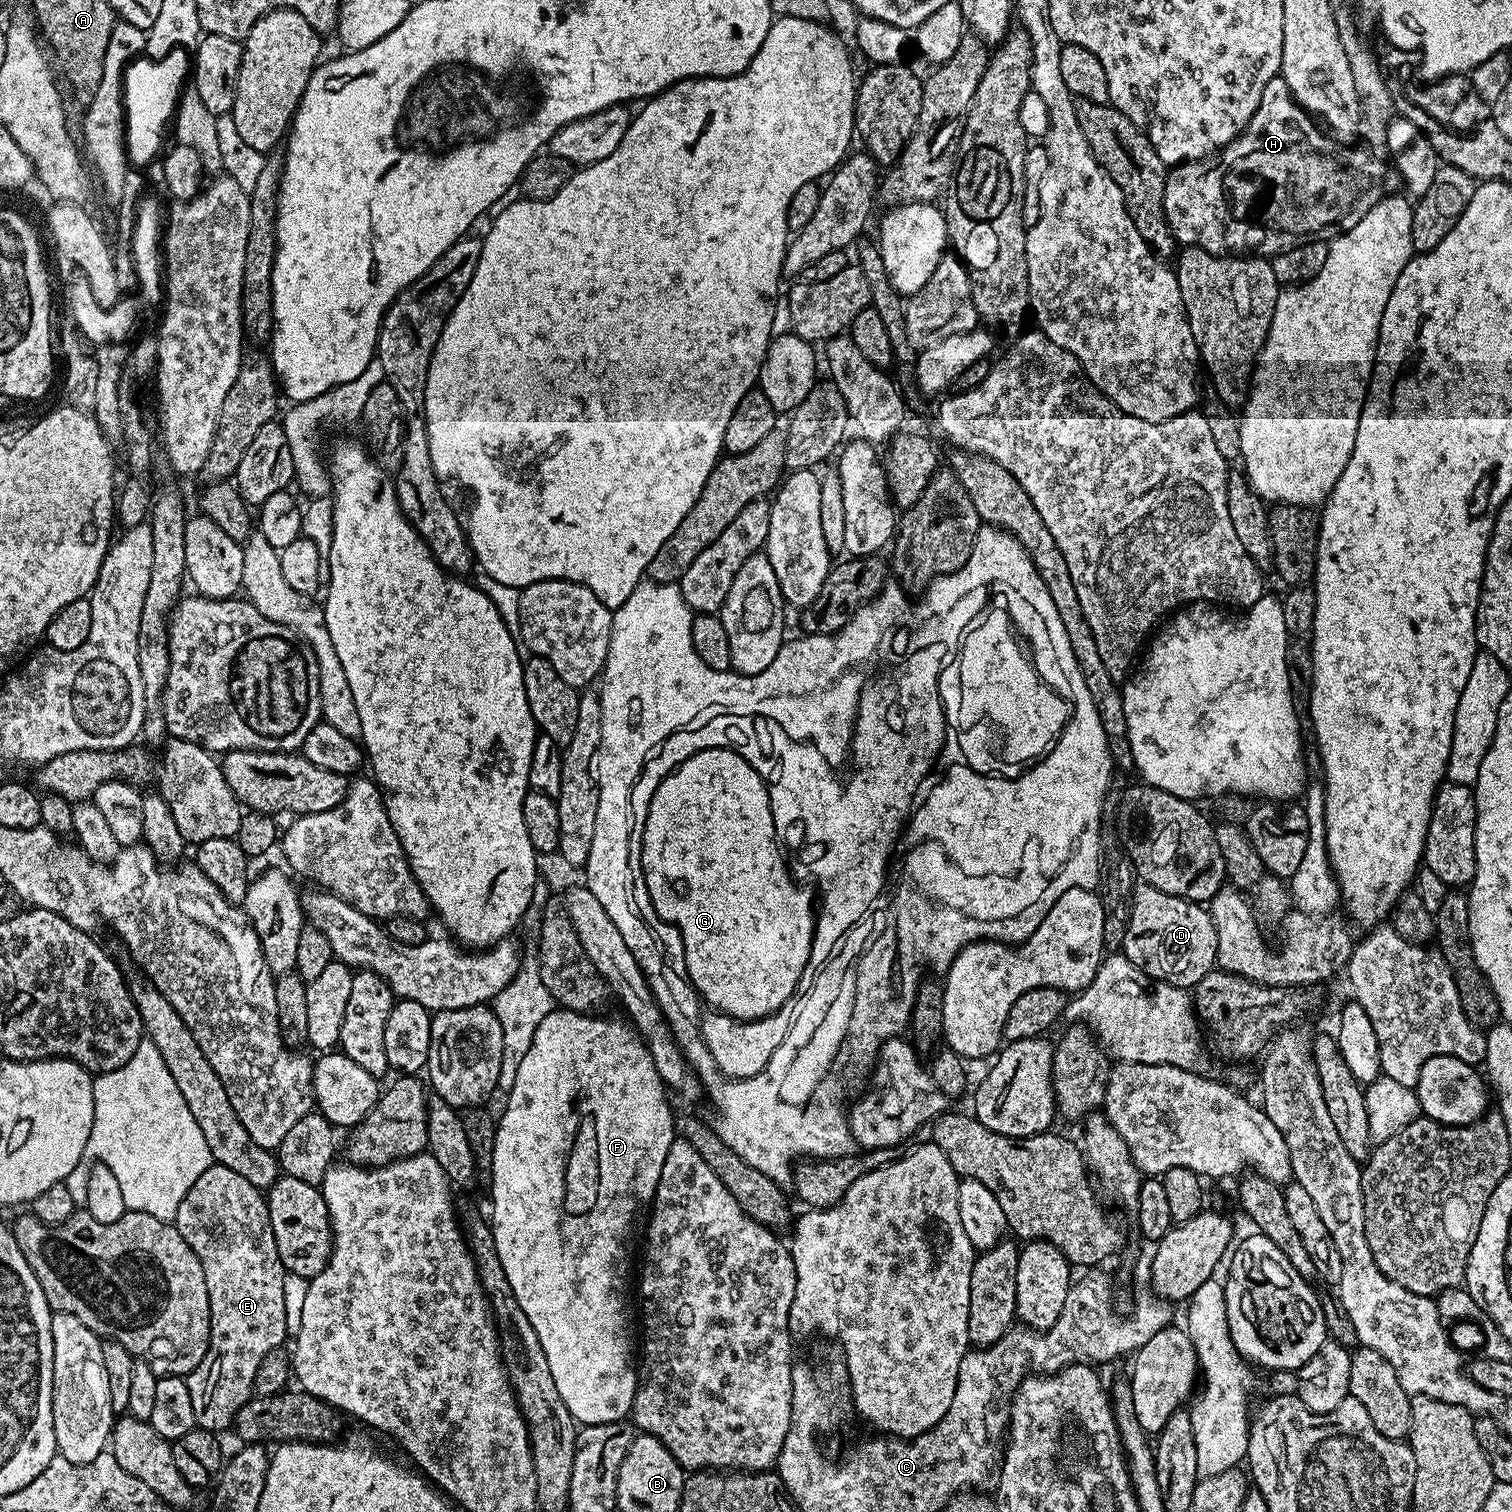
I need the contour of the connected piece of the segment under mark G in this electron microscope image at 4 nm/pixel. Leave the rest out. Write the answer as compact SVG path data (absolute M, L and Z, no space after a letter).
M707 748L698 754L694 754L690 758L686 758L686 762L682 762L669 774L663 782L658 786L658 790L654 790L654 798L650 798L650 806L648 807L648 817L646 818L646 830L642 834L642 866L644 867L644 878L646 887L650 892L650 898L653 899L653 904L656 907L658 915L666 922L677 927L681 932L682 942L685 944L685 962L688 967L687 979L690 981L692 988L702 997L703 1003L709 1009L732 1016L740 1021L756 1021L764 1016L770 1016L777 1012L788 999L791 999L798 990L799 979L806 975L808 968L808 960L811 958L812 939L815 936L815 924L817 915L817 905L814 903L814 896L808 892L803 892L801 885L793 879L792 873L789 871L789 865L786 863L786 858L780 853L780 844L776 841L776 816L772 813L772 800L768 797L768 788L764 785L762 777L756 773L757 765L751 759L744 759L731 748Z

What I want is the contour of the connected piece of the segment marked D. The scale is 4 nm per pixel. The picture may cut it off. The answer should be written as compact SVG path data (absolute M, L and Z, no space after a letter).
M1143 882L1137 883L1133 887L1132 909L1128 915L1122 955L1130 962L1134 962L1134 966L1138 970L1142 970L1155 980L1192 990L1207 972L1213 971L1217 967L1217 950L1218 934L1214 930L1211 911L1203 903L1183 900Z

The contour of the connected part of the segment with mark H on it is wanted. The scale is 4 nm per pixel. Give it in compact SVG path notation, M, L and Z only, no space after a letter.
M1278 75L1270 78L1270 82L1266 82L1266 86L1262 90L1262 102L1258 102L1258 110L1254 110L1254 114L1243 132L1219 153L1220 161L1213 168L1208 168L1204 172L1203 167L1205 165L1203 163L1189 162L1187 164L1177 164L1169 171L1166 178L1166 190L1164 191L1164 213L1166 214L1168 229L1172 231L1172 236L1175 238L1177 245L1201 248L1212 255L1240 254L1243 253L1240 252L1243 248L1249 248L1252 251L1249 253L1255 254L1257 257L1271 258L1279 252L1297 248L1300 244L1307 244L1310 240L1331 242L1346 230L1358 226L1358 222L1362 222L1362 218L1366 218L1366 214L1370 214L1374 205L1386 195L1384 179L1388 176L1388 168L1383 164L1385 161L1381 157L1365 154L1366 156L1360 160L1360 169L1357 172L1336 172L1339 170L1340 164L1336 161L1335 143L1337 144L1337 141L1325 135L1321 125L1300 107L1300 103L1294 99L1292 91L1286 86L1284 77Z

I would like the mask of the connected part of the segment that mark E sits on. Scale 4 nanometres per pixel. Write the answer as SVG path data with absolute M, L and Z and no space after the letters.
M212 1162L205 1167L204 1173L194 1182L194 1186L190 1186L186 1198L182 1198L182 1202L176 1211L174 1223L178 1234L182 1234L182 1238L186 1238L186 1246L190 1246L190 1250L194 1250L194 1254L198 1254L198 1258L202 1262L202 1270L206 1274L206 1286L208 1287L208 1297L210 1298L208 1349L202 1358L202 1362L198 1362L195 1370L189 1372L186 1377L190 1386L190 1402L194 1406L194 1418L197 1425L205 1428L208 1432L220 1434L223 1433L223 1428L231 1429L235 1425L238 1410L242 1410L244 1403L253 1399L254 1378L263 1356L268 1351L281 1347L285 1343L283 1340L287 1341L289 1339L290 1335L286 1326L286 1294L284 1293L284 1277L286 1273L282 1262L278 1258L278 1242L274 1242L274 1230L270 1226L270 1214L268 1213L268 1201L265 1193L261 1189L250 1186L250 1182L246 1182L246 1178L242 1178L242 1174L234 1174L234 1170L230 1170L226 1166Z

